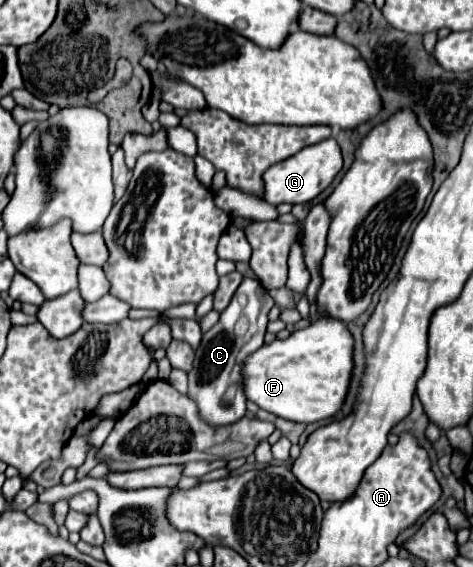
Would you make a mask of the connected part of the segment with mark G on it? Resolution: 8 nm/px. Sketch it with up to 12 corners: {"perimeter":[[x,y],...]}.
{"perimeter":[[333,137],[263,173],[271,205],[307,203],[341,171]]}

